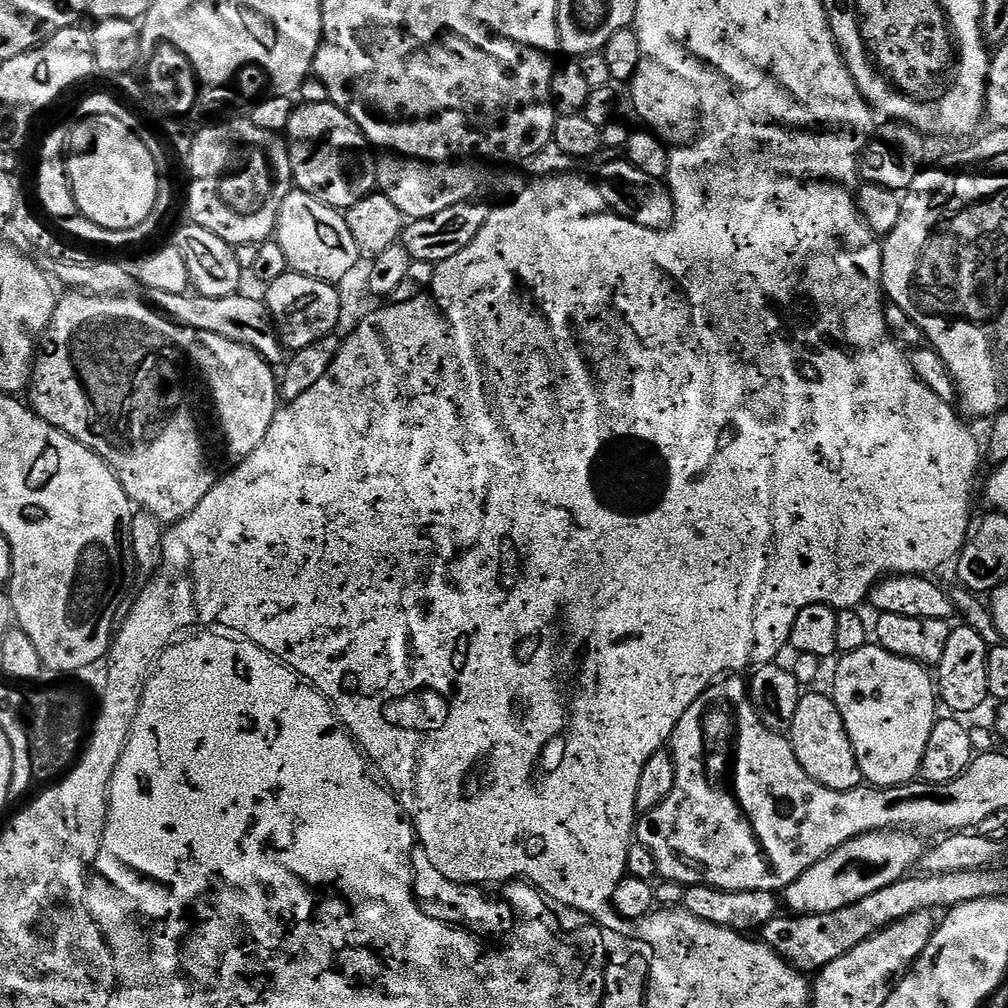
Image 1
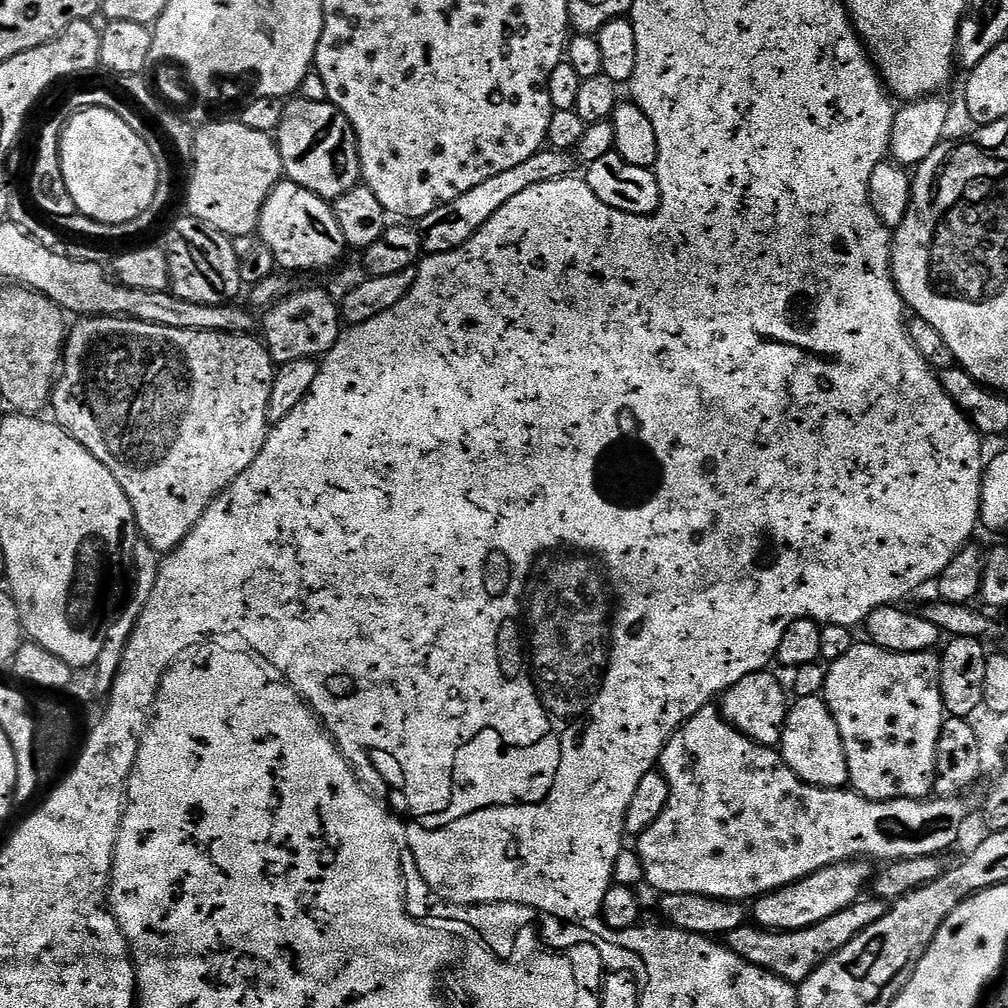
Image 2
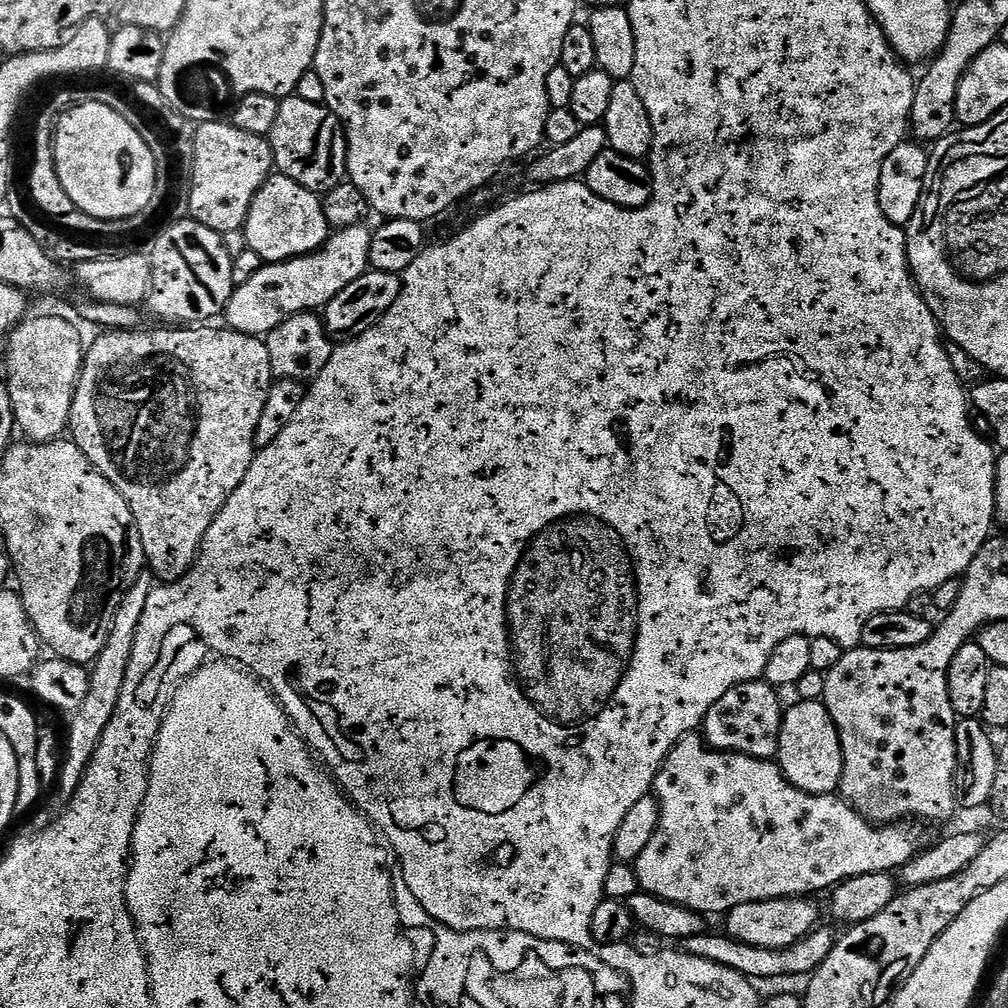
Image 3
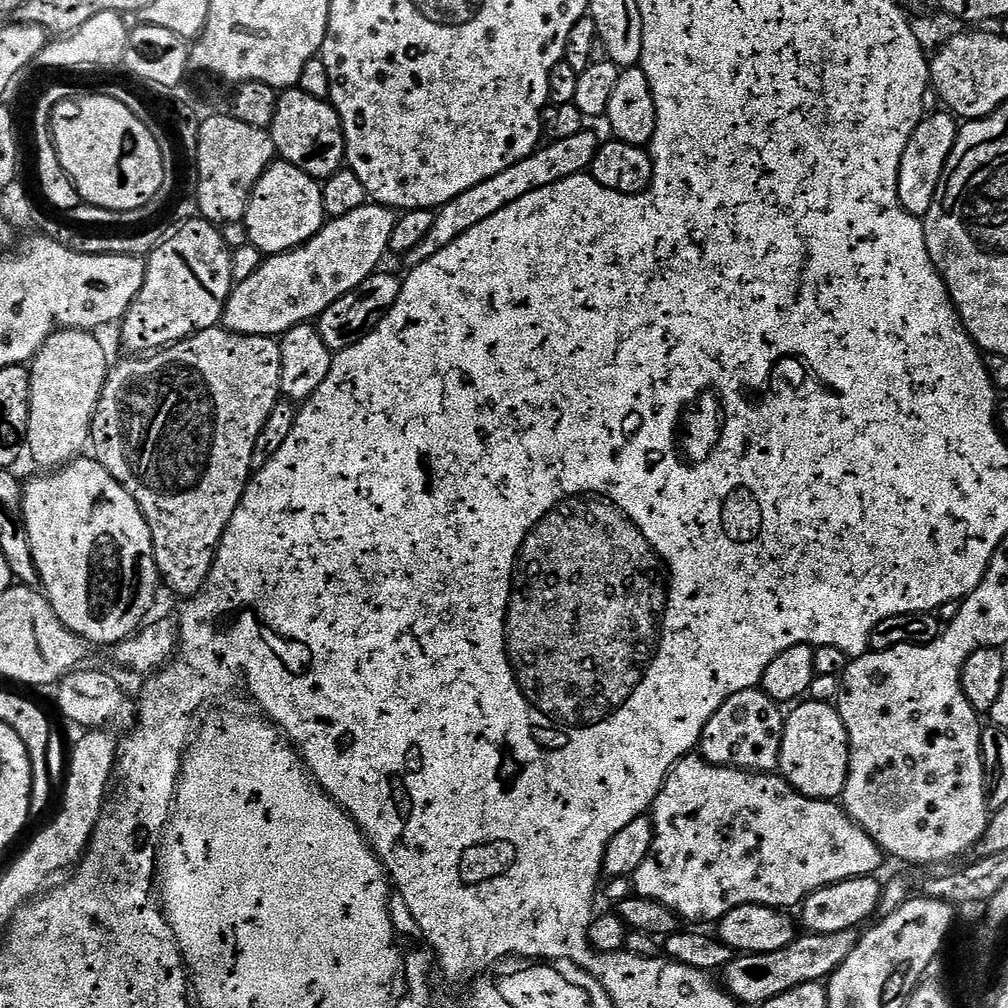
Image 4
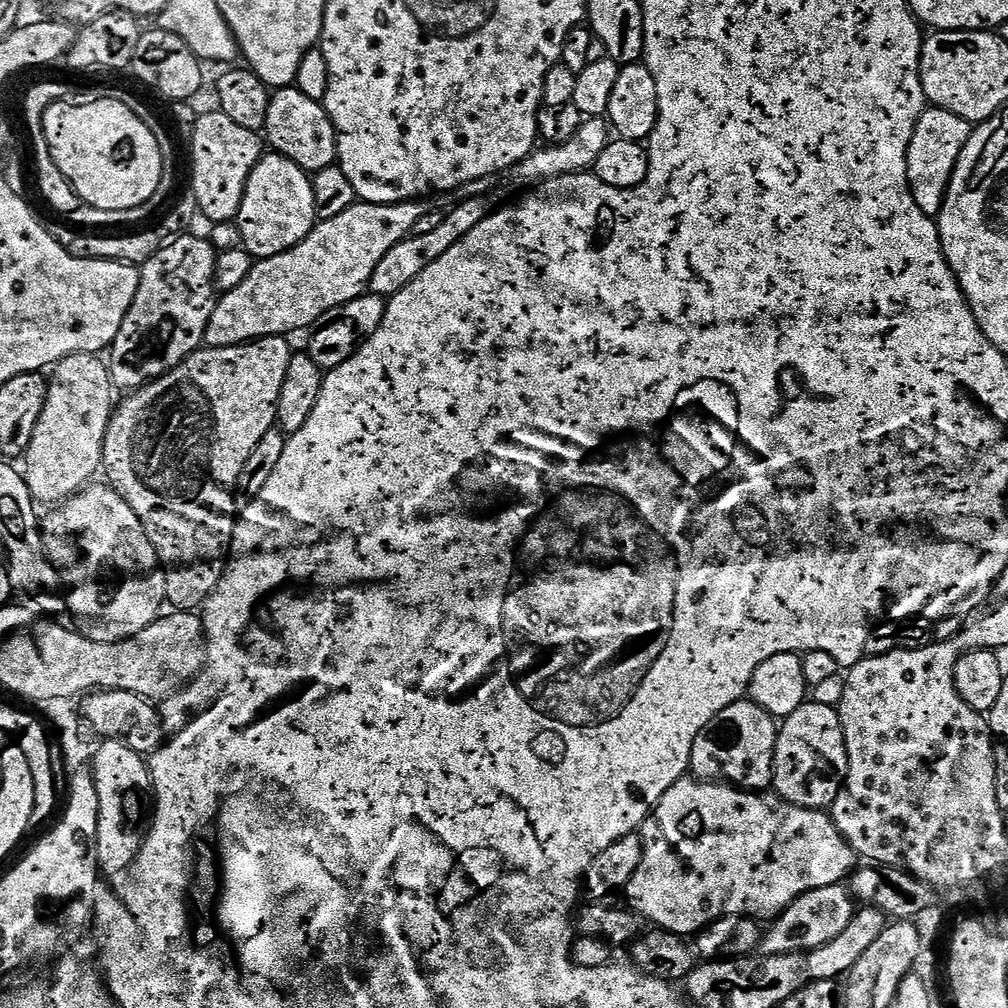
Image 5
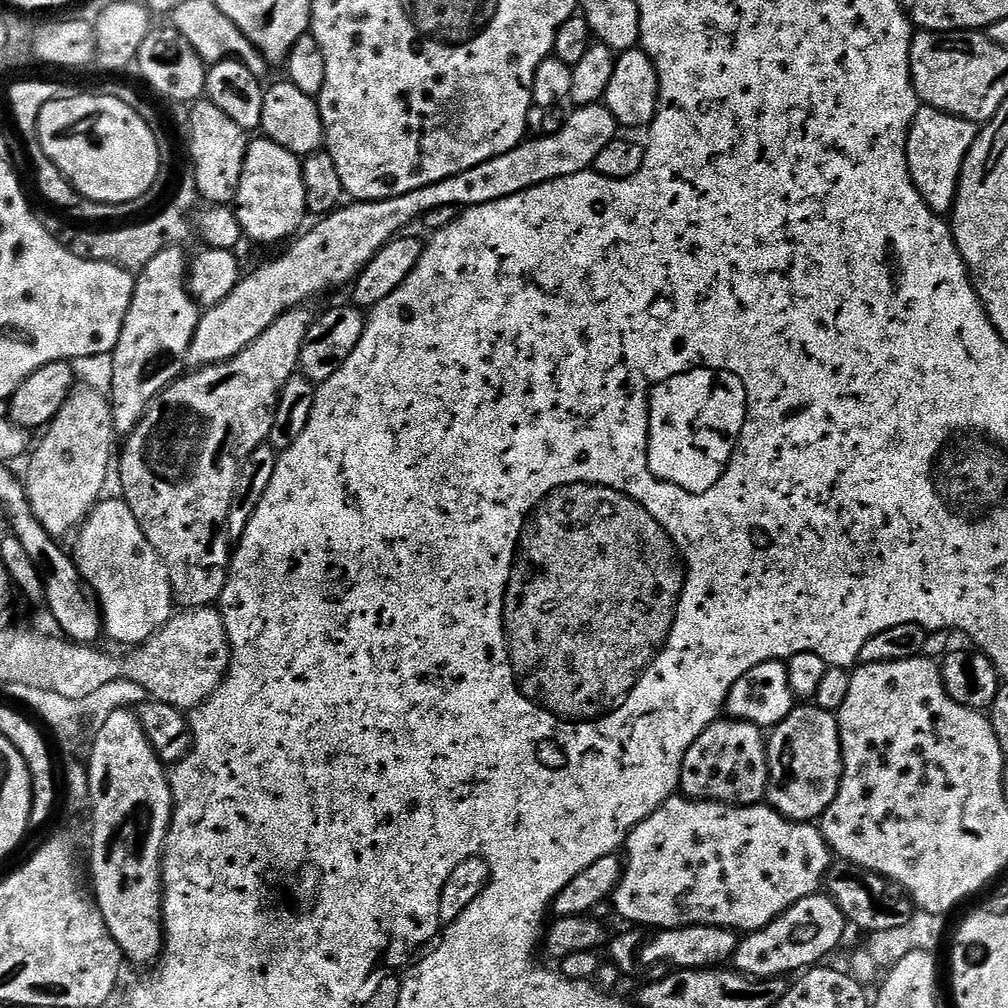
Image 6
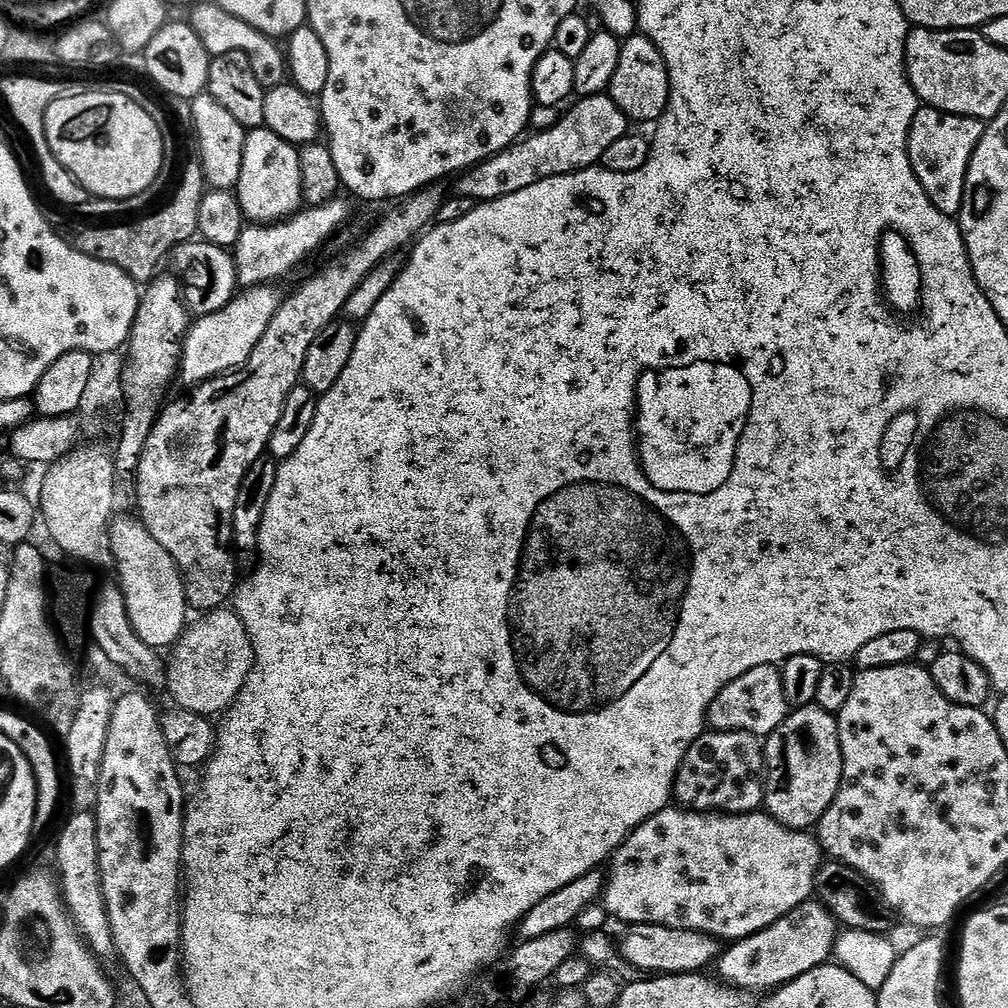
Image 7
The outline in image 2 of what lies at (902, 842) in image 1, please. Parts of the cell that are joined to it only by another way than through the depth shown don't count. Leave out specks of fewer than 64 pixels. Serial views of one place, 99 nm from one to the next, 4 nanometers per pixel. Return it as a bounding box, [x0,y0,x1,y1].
[750,858,873,932]

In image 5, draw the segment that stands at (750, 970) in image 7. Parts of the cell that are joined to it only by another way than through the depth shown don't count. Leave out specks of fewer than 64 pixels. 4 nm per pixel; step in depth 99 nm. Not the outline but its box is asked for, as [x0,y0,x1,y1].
[760,883,856,956]

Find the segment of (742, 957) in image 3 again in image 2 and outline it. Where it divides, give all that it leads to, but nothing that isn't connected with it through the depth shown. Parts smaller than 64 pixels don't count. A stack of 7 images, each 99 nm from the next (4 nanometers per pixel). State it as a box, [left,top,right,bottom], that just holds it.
[724,898,889,984]

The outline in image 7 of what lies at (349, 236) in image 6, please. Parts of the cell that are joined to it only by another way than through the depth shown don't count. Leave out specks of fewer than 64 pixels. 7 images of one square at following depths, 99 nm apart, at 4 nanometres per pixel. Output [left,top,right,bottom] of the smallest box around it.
[178,95,630,386]

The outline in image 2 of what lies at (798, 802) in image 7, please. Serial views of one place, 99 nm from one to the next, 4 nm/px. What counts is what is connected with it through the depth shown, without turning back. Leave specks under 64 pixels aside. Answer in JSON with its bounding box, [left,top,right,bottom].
[782,696,849,788]

